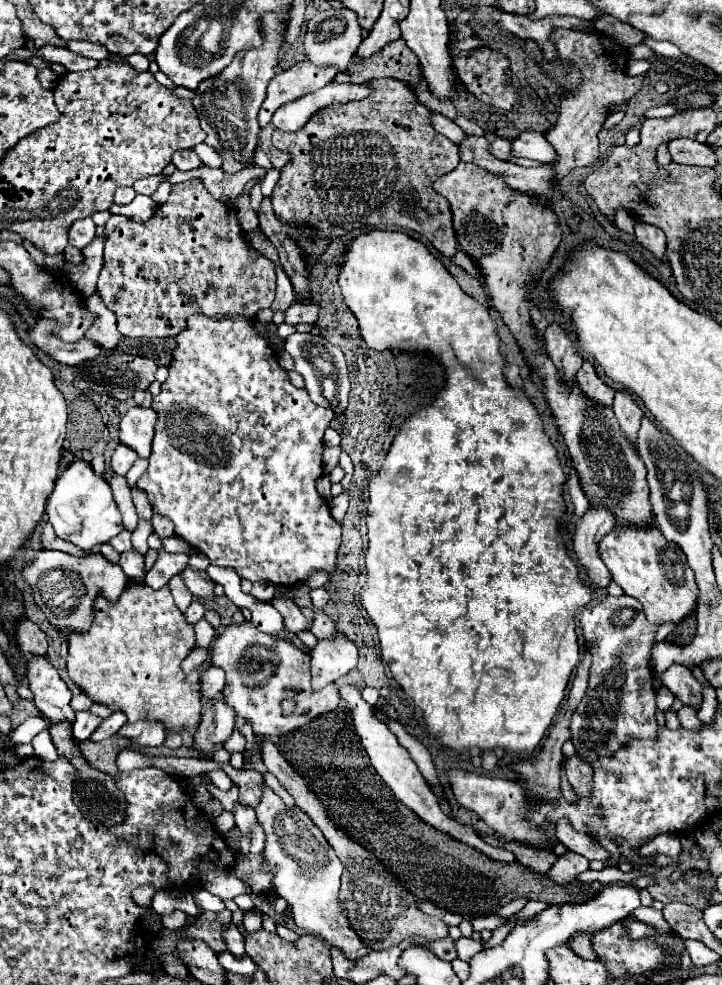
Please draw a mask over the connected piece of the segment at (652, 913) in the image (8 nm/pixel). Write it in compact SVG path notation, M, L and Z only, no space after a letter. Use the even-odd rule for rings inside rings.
M640 906L638 910L634 910L634 914L632 914L632 916L634 916L636 920L640 920L640 922L644 922L644 924L652 926L658 934L668 934L668 932L670 932L670 926L668 926L668 924L666 924L666 920L662 918L662 912L660 912L660 910Z

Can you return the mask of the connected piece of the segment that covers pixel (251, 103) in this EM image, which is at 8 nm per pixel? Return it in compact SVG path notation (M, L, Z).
M286 10L266 12L260 18L264 44L258 48L240 50L234 56L232 66L226 66L216 76L206 78L194 90L196 96L194 96L192 104L198 112L198 120L200 120L202 130L208 134L204 142L208 146L216 148L216 152L224 160L222 170L228 174L236 174L242 168L254 164L254 148L258 144L258 134L260 134L260 126L258 126L256 116L258 116L258 110L266 98L266 86L274 78L276 66L280 62L280 50L282 50L282 42L284 42L286 24L288 24Z

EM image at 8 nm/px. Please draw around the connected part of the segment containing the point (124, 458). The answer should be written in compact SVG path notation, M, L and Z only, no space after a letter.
M118 446L118 448L114 450L112 462L110 462L112 474L114 474L114 476L126 476L134 462L136 462L136 454L132 454L132 450L128 450L126 446Z

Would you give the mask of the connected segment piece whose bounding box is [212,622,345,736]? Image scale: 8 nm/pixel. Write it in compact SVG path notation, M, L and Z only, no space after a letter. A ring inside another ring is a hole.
M244 622L240 626L230 624L216 636L216 640L212 644L212 664L224 668L224 672L226 672L226 680L228 680L226 698L228 698L228 704L236 710L236 714L240 718L250 720L254 730L256 730L256 734L260 734L260 736L272 736L272 734L274 736L282 736L282 734L288 734L288 732L308 724L316 716L320 716L324 712L335 711L337 708L344 706L345 703L340 694L338 694L338 686L336 684L330 684L324 690L312 694L312 690L308 690L308 686L310 686L308 654L300 652L294 644L290 644L286 640L276 640L270 634L260 632L252 622ZM288 698L294 700L296 706L294 706L294 710L288 716L284 716L280 704L282 704L282 700L288 700Z

